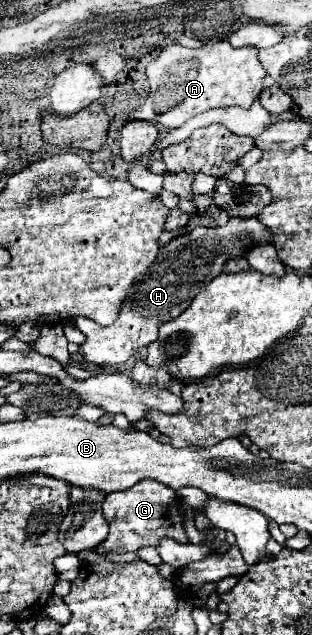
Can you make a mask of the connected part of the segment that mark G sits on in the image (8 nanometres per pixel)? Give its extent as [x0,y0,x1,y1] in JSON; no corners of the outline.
[94,481,190,554]

